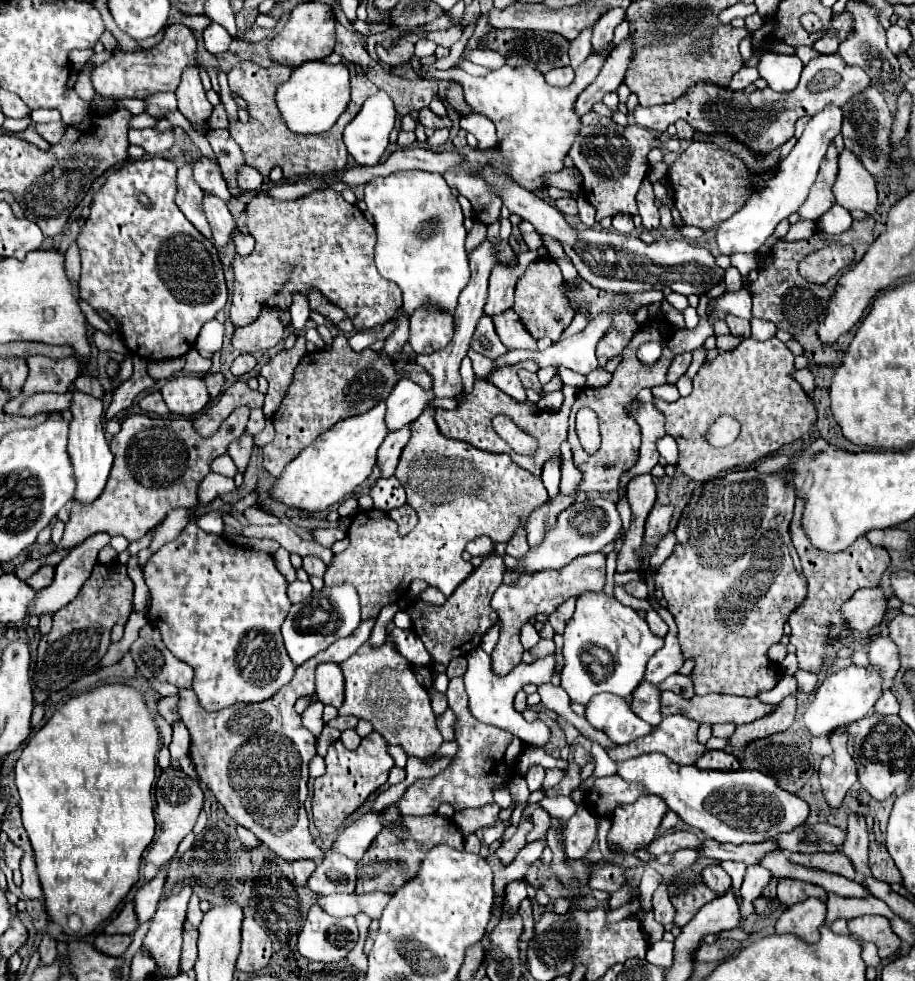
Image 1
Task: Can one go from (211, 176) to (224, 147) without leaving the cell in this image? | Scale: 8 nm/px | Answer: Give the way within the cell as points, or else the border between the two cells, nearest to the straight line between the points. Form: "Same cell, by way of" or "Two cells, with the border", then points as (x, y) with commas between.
Two cells, with the border (217, 160), (218, 164), (220, 165), (220, 170), (223, 179), (226, 181), (228, 195)

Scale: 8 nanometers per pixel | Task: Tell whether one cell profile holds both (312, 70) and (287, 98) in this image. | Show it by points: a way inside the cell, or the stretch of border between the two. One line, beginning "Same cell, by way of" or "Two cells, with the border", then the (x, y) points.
Same cell, by way of (297, 83)

